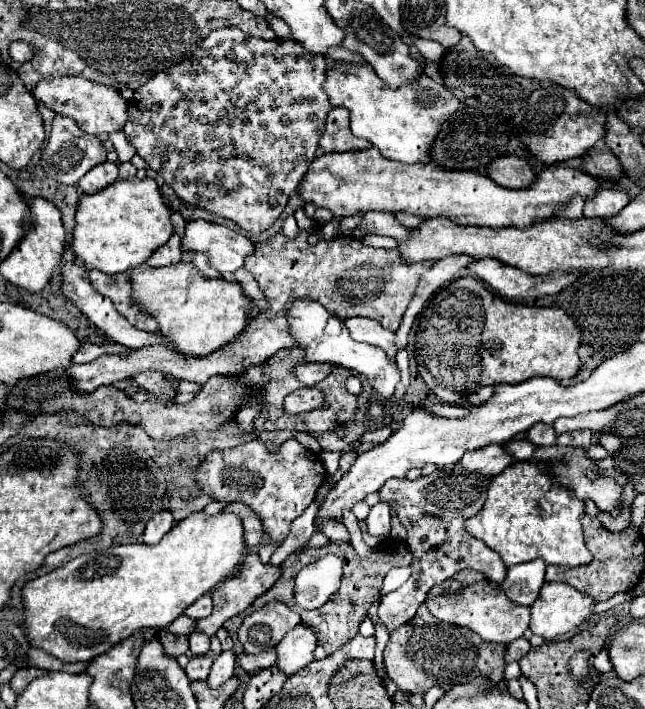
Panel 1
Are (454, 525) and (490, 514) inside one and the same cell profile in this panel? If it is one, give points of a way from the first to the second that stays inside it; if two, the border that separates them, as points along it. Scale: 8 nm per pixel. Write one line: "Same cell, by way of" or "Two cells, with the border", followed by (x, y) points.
Two cells, with the border (493, 477), (488, 486), (486, 503), (475, 516), (468, 518), (464, 522), (464, 526), (474, 538), (481, 540), (488, 548), (498, 553), (509, 569)

